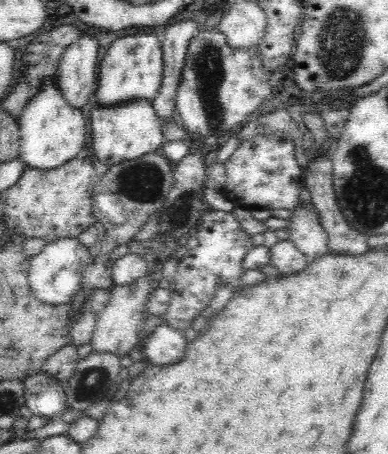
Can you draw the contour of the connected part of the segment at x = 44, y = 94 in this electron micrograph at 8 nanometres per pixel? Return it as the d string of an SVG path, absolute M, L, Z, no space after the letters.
M56 77L41 83L39 91L23 107L18 123L21 133L19 160L25 162L25 167L57 167L83 149L86 119L81 108L75 108L67 102Z

